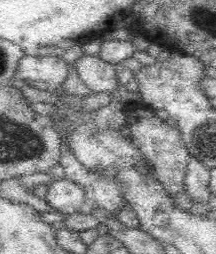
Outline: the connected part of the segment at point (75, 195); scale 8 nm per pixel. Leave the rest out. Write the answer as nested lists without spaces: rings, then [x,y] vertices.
[[[66,175],[48,184],[48,191],[43,192],[42,199],[50,209],[66,216],[85,209],[85,191]]]

